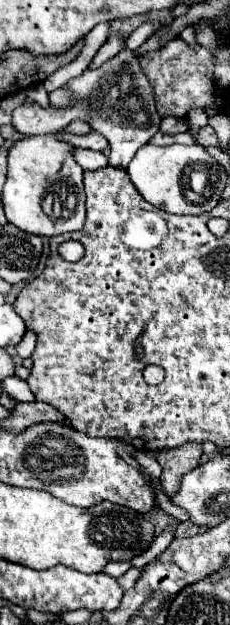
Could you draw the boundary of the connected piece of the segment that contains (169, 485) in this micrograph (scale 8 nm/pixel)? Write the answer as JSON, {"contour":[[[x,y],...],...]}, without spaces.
{"contour":[[[195,441],[185,443],[177,449],[163,449],[163,451],[155,453],[155,459],[163,467],[161,485],[169,497],[173,495],[173,491],[177,491],[177,483],[179,483],[181,475],[189,473],[193,467],[199,465],[201,455],[203,455],[201,443],[195,443]]]}

